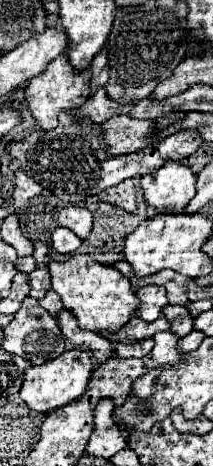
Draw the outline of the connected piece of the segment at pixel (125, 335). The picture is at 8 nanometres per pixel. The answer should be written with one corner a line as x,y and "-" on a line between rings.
132,316
132,320
128,320
118,332
100,332
100,336
108,338
110,342
124,342
124,344
134,344
140,342
144,338
152,338
156,332
168,330
170,322
162,316
156,322
144,322
138,316

